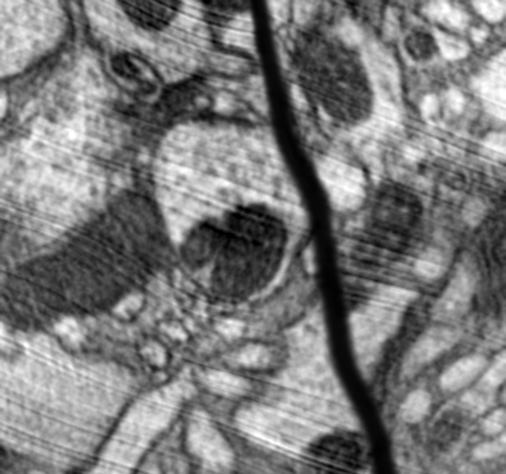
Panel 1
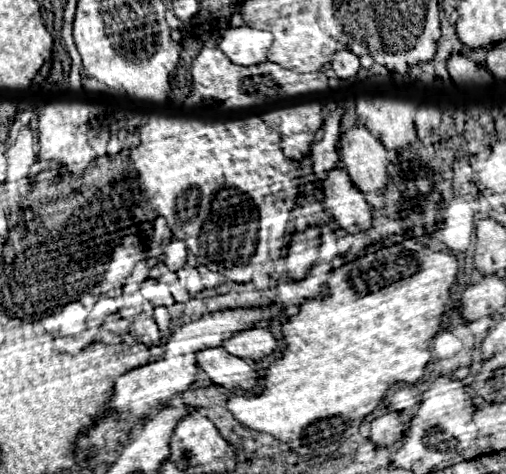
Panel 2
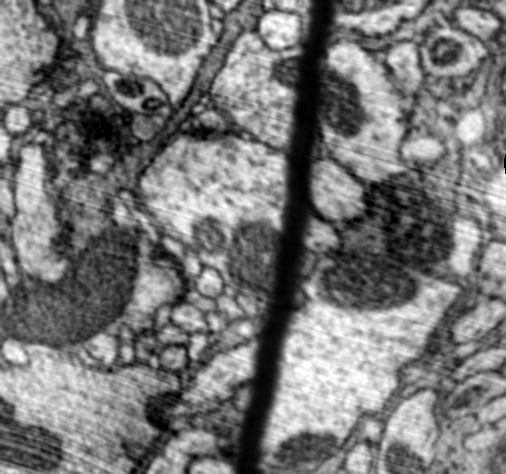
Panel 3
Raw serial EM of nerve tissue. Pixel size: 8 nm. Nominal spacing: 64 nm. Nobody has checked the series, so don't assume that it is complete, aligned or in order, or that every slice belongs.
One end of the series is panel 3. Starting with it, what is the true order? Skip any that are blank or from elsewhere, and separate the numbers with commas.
3, 2, 1

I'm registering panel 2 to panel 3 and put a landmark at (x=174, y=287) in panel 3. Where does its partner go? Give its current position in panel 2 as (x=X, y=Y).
(x=143, y=257)

